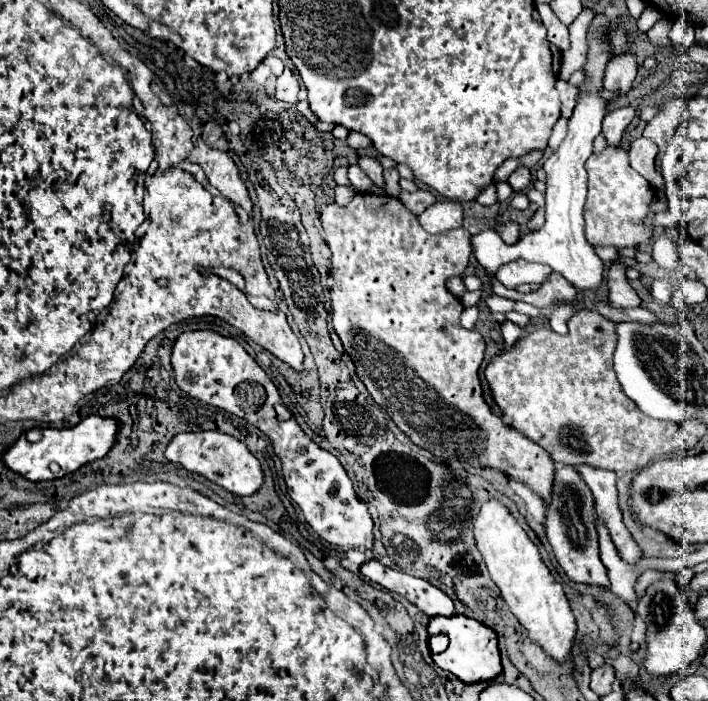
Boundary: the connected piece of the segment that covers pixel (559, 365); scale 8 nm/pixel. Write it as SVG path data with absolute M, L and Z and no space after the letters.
M580 310L576 316L572 316L568 326L570 330L566 336L540 326L520 338L514 346L498 350L498 354L486 366L486 380L490 384L494 402L502 408L506 422L538 446L542 446L552 456L554 464L588 464L614 472L640 472L648 464L680 450L686 436L684 428L676 422L648 418L622 392L612 370L612 352L616 346L614 324L598 312Z

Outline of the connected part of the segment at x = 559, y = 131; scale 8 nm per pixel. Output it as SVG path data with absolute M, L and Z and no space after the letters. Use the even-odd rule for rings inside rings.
M560 117L560 119L556 122L552 135L549 139L548 146L552 150L556 150L563 139L565 138L568 130L568 119L565 119L563 117Z

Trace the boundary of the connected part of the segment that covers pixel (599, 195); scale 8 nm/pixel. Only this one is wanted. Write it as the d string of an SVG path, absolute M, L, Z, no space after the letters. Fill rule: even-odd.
M608 146L598 154L592 154L586 162L588 170L588 200L584 206L586 218L586 238L592 246L610 244L616 248L638 248L646 244L652 236L652 230L658 227L668 228L677 226L673 216L667 211L653 214L649 205L654 188L644 180L630 164L628 154L622 148ZM648 220L652 228L642 226L640 222Z

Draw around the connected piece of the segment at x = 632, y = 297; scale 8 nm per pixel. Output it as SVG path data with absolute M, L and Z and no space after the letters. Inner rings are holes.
M618 258L610 264L610 270L608 270L608 288L610 288L610 294L608 294L608 300L614 304L614 306L622 306L622 308L636 308L640 306L640 298L636 294L636 290L630 286L628 278L626 278L626 264L622 264Z

